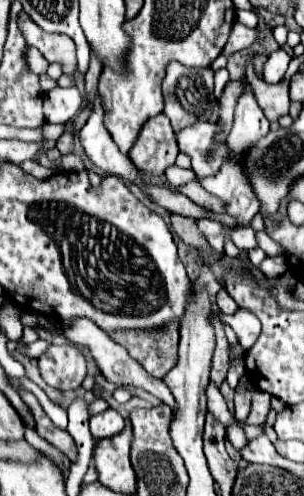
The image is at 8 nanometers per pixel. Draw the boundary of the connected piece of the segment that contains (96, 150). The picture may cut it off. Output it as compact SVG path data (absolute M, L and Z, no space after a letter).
M96 93L94 103L92 103L92 113L90 113L86 125L80 129L80 143L86 151L86 155L102 171L138 185L138 173L132 167L132 161L128 159L128 155L120 153L118 145L112 141L110 133L106 131L102 119L104 119L104 109L102 109L100 95Z

